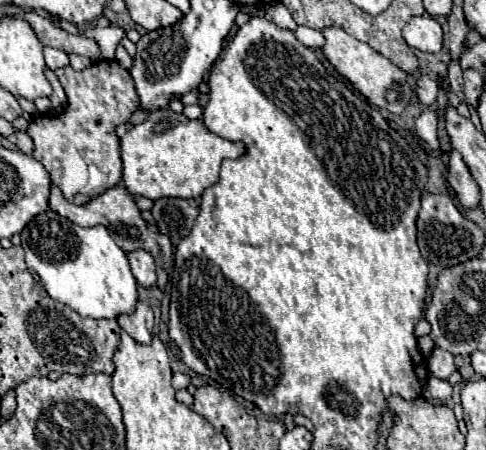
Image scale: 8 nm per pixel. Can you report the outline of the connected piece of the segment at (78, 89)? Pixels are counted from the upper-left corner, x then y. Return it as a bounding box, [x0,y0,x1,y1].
[27,60,139,204]

